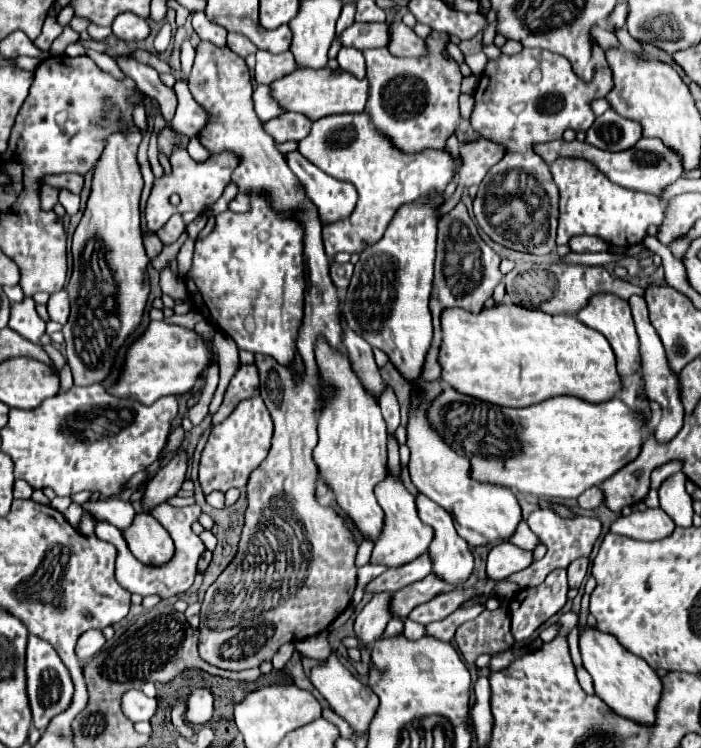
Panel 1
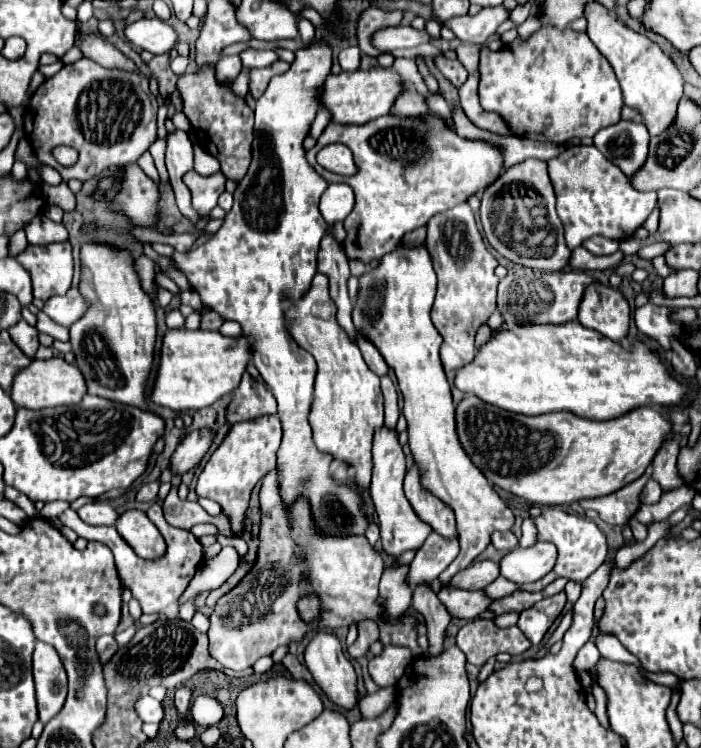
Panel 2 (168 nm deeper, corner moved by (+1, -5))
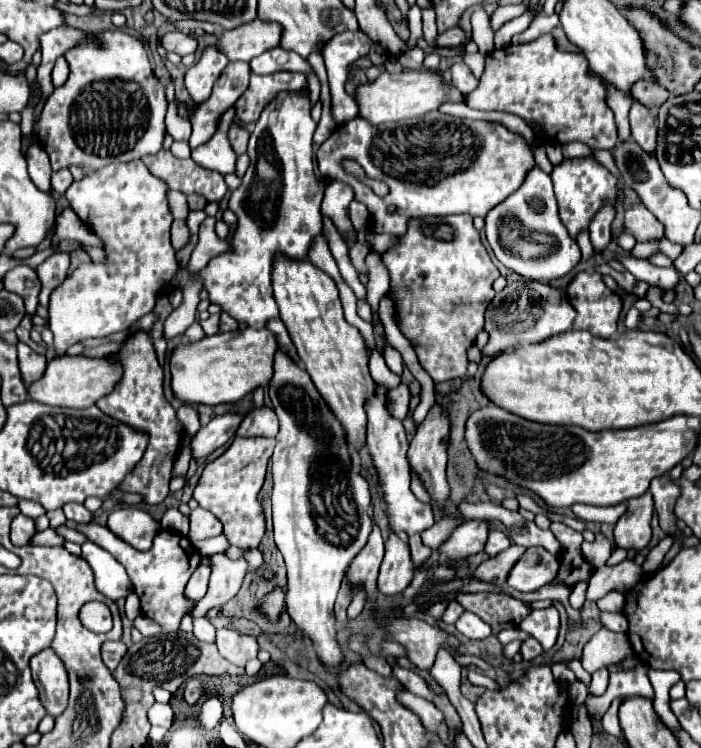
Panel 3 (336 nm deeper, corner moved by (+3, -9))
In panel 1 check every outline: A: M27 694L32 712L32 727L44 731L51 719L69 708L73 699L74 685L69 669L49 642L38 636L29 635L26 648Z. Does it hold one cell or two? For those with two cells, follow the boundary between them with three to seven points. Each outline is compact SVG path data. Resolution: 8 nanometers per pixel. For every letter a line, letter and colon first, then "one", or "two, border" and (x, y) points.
A: one

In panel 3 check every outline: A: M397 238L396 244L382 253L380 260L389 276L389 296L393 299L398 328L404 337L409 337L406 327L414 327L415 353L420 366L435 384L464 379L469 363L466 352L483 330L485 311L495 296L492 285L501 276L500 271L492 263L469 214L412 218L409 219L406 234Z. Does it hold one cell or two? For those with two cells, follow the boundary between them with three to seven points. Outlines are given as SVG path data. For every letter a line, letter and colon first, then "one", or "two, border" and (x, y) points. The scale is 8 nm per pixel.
A: one

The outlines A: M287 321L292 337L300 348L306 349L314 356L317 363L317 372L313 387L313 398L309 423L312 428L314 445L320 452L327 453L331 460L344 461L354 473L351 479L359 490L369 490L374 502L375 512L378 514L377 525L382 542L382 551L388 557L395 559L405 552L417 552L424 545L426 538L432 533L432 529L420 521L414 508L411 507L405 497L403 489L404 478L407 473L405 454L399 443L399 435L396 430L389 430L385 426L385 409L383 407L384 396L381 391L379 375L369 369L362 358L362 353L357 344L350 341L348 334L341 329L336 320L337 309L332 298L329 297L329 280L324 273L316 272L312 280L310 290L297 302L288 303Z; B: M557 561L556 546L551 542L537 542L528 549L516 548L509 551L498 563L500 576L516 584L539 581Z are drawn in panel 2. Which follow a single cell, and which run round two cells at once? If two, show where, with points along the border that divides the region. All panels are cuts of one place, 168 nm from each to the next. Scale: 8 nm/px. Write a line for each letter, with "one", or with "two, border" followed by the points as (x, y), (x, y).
A: two, border (384, 426), (372, 438), (372, 467), (369, 489)
B: one

